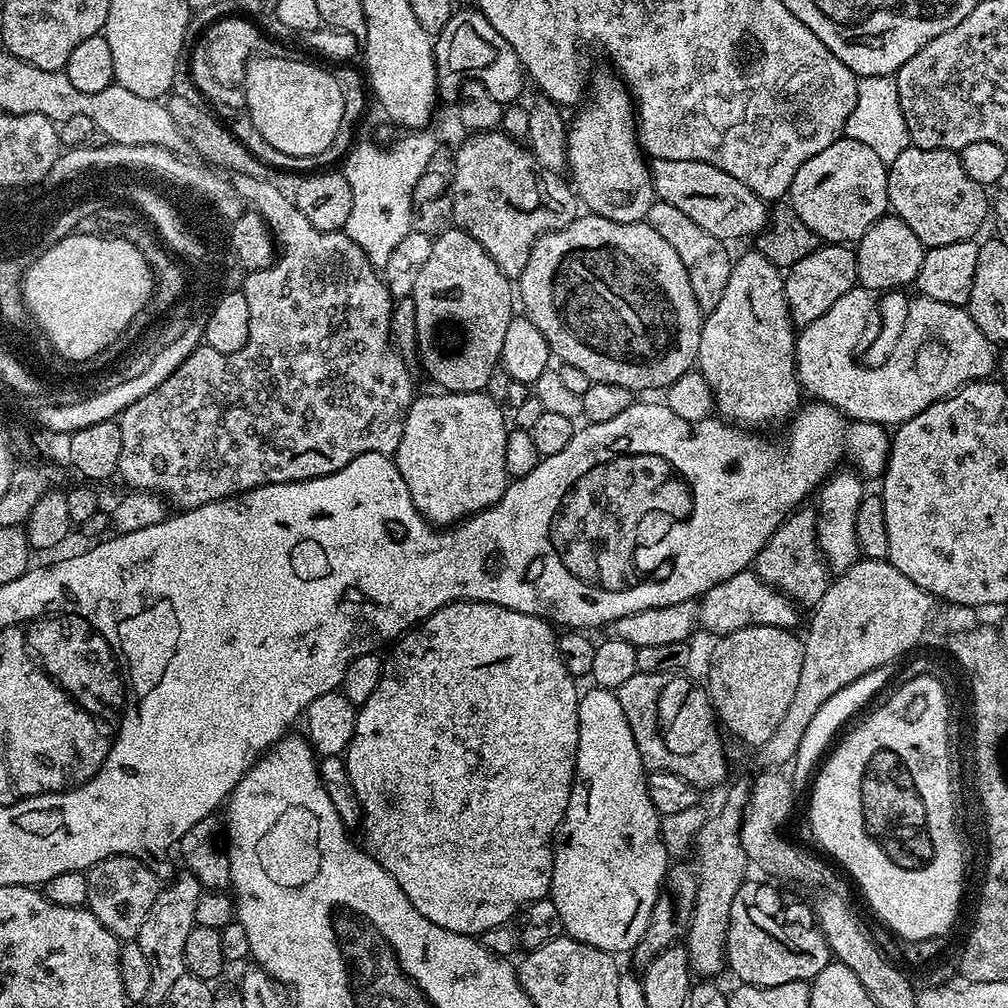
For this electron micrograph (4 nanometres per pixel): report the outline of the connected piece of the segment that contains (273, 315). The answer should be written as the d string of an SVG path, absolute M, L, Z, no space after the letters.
M237 175L234 190L241 198L256 210L268 225L279 255L272 263L249 274L242 287L246 306L250 306L250 334L246 338L246 346L234 354L222 354L218 350L201 346L193 353L157 389L139 398L133 405L126 406L118 416L122 430L122 454L119 471L124 472L126 479L136 490L154 492L164 497L169 505L180 510L197 508L215 500L225 500L228 496L236 496L240 492L249 492L252 488L260 488L263 484L293 484L299 480L322 478L326 474L334 474L342 470L354 458L367 452L394 454L398 450L398 442L402 442L402 426L408 417L408 411L414 399L412 392L412 376L408 373L409 365L403 356L396 351L392 342L392 310L394 296L388 293L379 271L373 268L368 256L348 237L347 232L323 232L314 226L302 210L291 199L288 200L283 191L268 182L255 181L254 178Z

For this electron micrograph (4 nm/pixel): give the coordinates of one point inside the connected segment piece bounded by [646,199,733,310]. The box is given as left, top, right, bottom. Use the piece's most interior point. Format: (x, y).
(707, 261)

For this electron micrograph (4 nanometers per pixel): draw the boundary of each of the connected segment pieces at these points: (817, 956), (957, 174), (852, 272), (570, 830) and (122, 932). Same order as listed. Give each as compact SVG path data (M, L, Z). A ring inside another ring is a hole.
M745 879L744 885L734 894L734 906L730 906L730 926L728 927L727 967L732 968L735 978L741 984L754 986L782 986L782 982L812 981L830 963L830 953L826 938L820 933L816 913L811 903L803 904L796 896L763 884L760 880ZM788 916L796 916L796 924L788 924Z
M910 146L888 165L889 209L918 234L925 249L979 237L984 219L990 216L990 196L988 200L984 192L985 185L966 174L959 155L945 148L926 150Z
M825 243L814 254L806 254L806 258L787 269L784 276L788 313L792 316L793 325L803 326L814 322L814 318L822 318L822 314L842 298L842 294L857 284L856 254L849 245Z
M595 686L589 689L581 695L578 706L576 773L564 823L556 832L552 849L550 898L558 906L558 914L562 914L567 935L603 952L628 954L642 938L646 922L650 922L650 910L654 910L654 902L664 887L670 857L661 836L662 817L650 802L644 760L638 754L630 722L626 722L626 710L622 710L615 691Z
M111 856L102 862L92 865L87 869L88 878L88 911L116 935L117 940L123 942L136 939L136 935L142 930L142 922L146 922L146 914L150 914L150 906L154 906L154 898L160 893L161 881L156 881L156 876L147 868L145 861L138 856Z

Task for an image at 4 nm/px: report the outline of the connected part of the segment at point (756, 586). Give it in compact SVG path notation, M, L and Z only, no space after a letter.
M745 570L734 574L726 582L714 586L698 600L698 624L701 629L716 632L717 637L746 626L778 626L789 630L795 629L801 613L789 596L784 596L778 589L772 588L755 571Z

